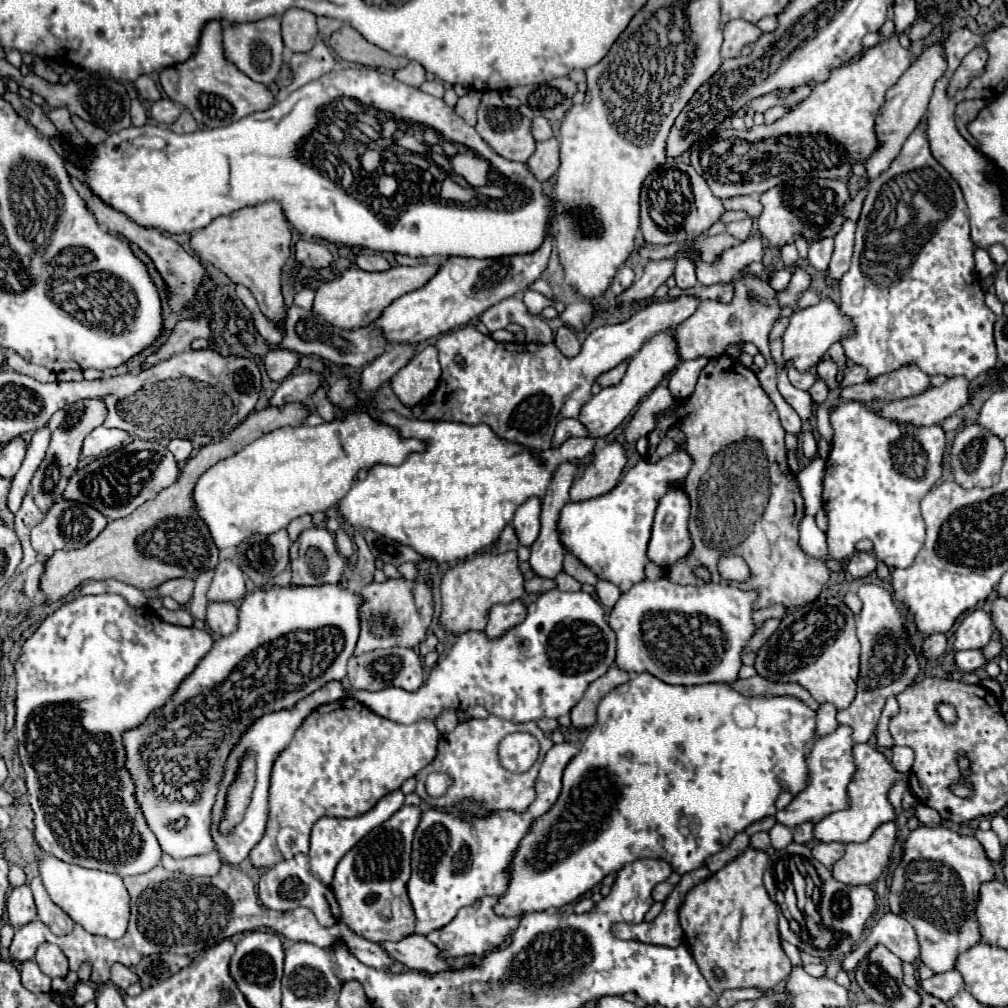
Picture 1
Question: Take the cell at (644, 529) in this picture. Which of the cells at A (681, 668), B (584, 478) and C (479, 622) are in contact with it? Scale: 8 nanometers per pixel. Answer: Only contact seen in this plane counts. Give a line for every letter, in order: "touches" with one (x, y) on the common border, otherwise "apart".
A: touches (632, 586)
B: touches (599, 494)
C: apart

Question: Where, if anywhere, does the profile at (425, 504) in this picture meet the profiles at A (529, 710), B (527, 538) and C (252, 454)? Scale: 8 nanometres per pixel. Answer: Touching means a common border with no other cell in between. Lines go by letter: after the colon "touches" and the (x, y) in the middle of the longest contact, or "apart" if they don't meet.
A: apart
B: touches (522, 503)
C: touches (402, 438)

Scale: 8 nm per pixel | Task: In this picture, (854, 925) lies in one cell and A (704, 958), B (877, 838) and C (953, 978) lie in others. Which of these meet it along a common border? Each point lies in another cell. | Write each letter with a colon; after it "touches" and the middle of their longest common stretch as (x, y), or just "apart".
A: touches (777, 926)
B: touches (849, 884)
C: apart

